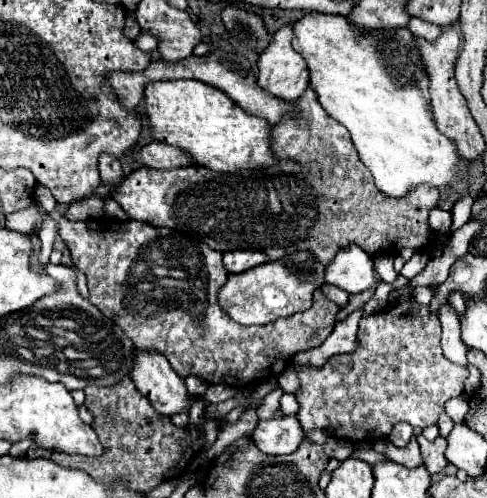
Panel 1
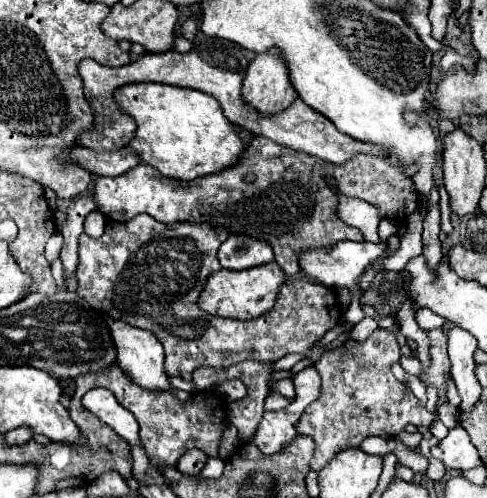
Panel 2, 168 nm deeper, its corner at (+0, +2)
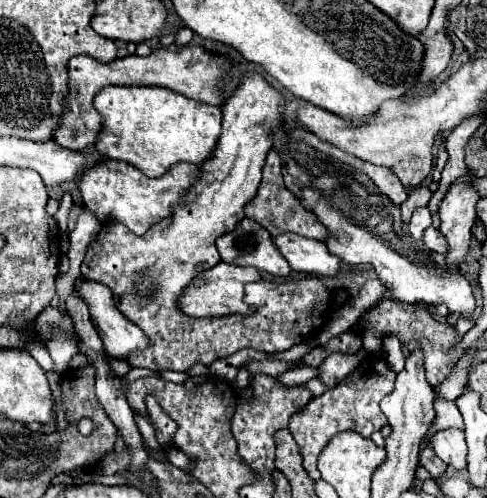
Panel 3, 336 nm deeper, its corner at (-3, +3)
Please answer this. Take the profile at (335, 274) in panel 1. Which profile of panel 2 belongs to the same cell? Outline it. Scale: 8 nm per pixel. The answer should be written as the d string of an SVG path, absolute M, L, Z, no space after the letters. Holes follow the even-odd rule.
M386 218L382 219L379 224L379 236L381 242L378 244L372 244L372 242L336 242L332 246L326 246L326 248L318 248L318 250L312 250L312 252L306 252L306 254L300 254L300 268L304 274L308 274L310 278L314 278L316 282L328 286L328 288L334 288L334 290L340 290L340 288L346 288L352 296L352 302L343 314L345 321L352 324L357 324L364 317L360 305L360 298L362 298L362 290L360 290L360 278L364 276L366 268L378 258L382 256L387 249L388 238L398 232L398 222L388 220Z

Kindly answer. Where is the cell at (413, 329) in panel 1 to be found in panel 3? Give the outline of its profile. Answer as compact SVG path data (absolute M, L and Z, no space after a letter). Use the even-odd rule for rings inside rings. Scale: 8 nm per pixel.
M369 355L369 359L363 361L339 385L325 391L321 397L313 397L307 403L307 407L303 407L295 415L291 415L289 431L299 445L299 451L303 457L303 467L313 481L319 479L317 455L323 451L323 447L329 443L331 437L335 437L341 431L349 431L349 429L363 437L371 437L371 433L379 431L387 423L383 411L379 409L379 401L393 391L393 383L395 383L395 373L387 367L385 359ZM367 371L371 371L371 375Z

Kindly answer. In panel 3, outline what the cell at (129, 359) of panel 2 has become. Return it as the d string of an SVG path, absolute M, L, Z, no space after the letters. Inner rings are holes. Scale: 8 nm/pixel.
M79 277L75 281L75 291L79 291L79 297L87 303L93 327L97 329L97 333L99 333L99 337L101 337L101 341L103 341L105 351L107 351L109 357L121 359L121 357L127 357L131 351L141 351L141 349L147 347L145 333L139 327L135 327L123 313L117 311L113 295L111 295L111 291L107 287L103 287L103 283L91 283L89 279Z

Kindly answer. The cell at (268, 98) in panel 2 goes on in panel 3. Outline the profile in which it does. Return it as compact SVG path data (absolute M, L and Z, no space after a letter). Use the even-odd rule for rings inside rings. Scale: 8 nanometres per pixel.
M249 73L243 79L243 85L235 91L235 95L223 105L223 133L219 137L219 143L215 151L211 153L211 159L207 163L199 165L199 179L193 183L185 195L185 199L179 203L179 207L171 209L171 215L155 223L145 235L137 237L131 235L127 227L121 223L103 225L95 241L89 245L87 255L81 263L81 275L99 281L107 285L113 291L115 303L119 311L135 323L139 329L145 331L149 339L149 349L135 351L135 355L127 355L127 361L131 367L147 367L151 371L171 369L171 371L187 371L195 363L211 365L217 359L225 359L233 355L239 349L253 347L267 353L279 353L285 351L297 343L303 343L311 337L311 333L321 330L327 322L327 315L331 305L331 291L321 283L321 279L315 277L301 277L301 279L289 279L283 283L271 283L261 281L246 285L244 300L250 306L255 307L253 315L227 315L223 317L203 317L193 319L179 311L177 299L187 287L187 283L201 271L217 265L221 261L219 251L215 247L217 237L235 231L239 221L243 221L245 213L243 207L255 197L257 187L261 183L261 169L265 165L265 157L271 149L271 137L269 129L281 123L285 101L277 89L273 89L261 75Z

